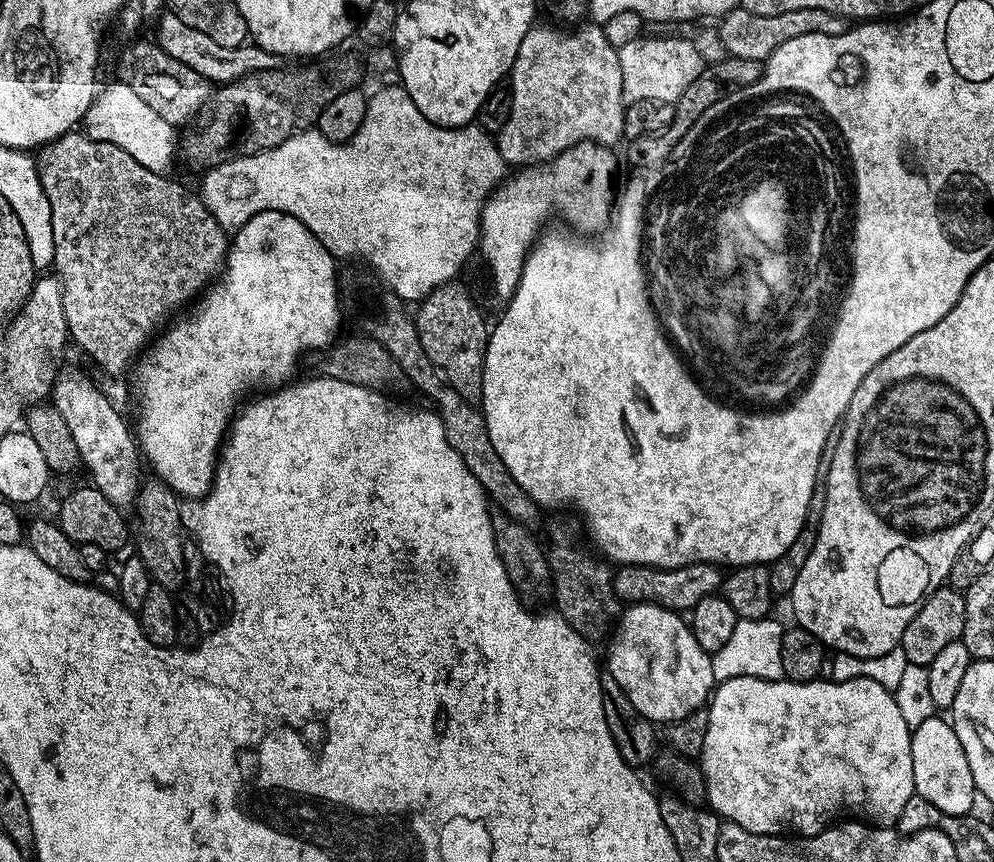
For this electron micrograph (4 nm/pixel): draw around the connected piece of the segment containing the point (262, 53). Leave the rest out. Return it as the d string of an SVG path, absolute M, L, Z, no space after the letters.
M171 10L161 12L155 24L154 40L160 45L161 50L170 54L170 58L178 58L178 62L190 66L190 70L198 70L198 74L202 74L207 80L227 82L242 78L250 72L266 72L277 67L278 58L273 52L255 46L239 48L221 46L219 42L214 42L214 38L202 34L202 30L194 30L194 26L186 26L186 22L182 22L182 18L178 18Z

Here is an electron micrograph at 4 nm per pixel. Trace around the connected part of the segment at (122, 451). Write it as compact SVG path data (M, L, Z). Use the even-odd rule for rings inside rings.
M74 368L62 372L55 377L50 400L70 429L81 465L90 472L93 487L106 495L110 502L119 508L126 508L126 505L129 507L135 501L140 485L140 452L130 426L84 373Z

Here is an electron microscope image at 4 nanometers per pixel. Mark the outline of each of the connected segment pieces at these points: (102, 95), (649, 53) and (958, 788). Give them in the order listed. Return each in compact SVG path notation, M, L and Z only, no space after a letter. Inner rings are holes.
M117 80L101 89L91 106L88 107L82 121L82 130L92 141L110 141L112 145L126 150L136 162L148 170L165 175L174 160L174 152L178 150L178 136L175 127L155 113L138 94Z
M641 34L636 40L618 49L622 66L622 98L625 105L634 102L670 102L675 104L690 82L704 73L706 67L692 38L684 36L648 36Z
M934 715L913 729L910 740L910 766L913 788L936 809L951 816L969 815L978 793L974 786L970 764L962 748L959 731L942 716Z

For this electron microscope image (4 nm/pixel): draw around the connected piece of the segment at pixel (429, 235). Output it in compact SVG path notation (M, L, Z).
M392 64L392 66L382 69L378 80L384 86L395 86L396 88L388 88L385 92L371 93L368 96L366 118L362 122L358 134L354 134L354 138L350 138L344 144L336 144L333 140L327 140L319 130L293 132L290 138L286 138L286 142L282 142L276 148L262 150L253 156L235 156L233 160L228 160L224 164L215 164L212 168L207 169L203 173L204 181L201 182L200 188L198 187L198 192L212 217L221 222L236 220L235 222L245 224L250 218L263 212L290 214L298 218L298 222L310 225L318 242L322 242L322 246L326 246L326 250L334 258L339 258L341 261L343 261L342 259L348 260L344 262L363 262L405 302L419 302L427 298L438 286L455 281L459 277L456 275L459 274L460 267L471 258L472 252L474 256L480 243L480 215L484 204L496 189L496 185L505 179L506 165L495 139L483 128L479 126L440 128L436 124L430 123L418 110L418 106L414 106L410 94L400 86L401 72L397 65Z

